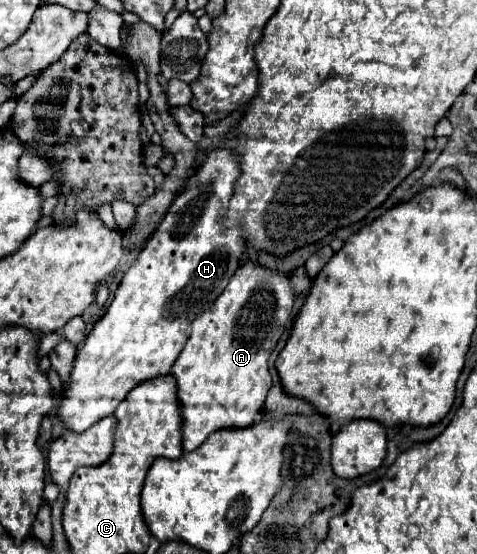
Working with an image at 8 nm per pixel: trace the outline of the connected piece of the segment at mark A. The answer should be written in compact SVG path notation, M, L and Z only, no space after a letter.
M247 260L233 274L217 302L197 316L189 342L171 370L181 404L185 452L201 446L215 430L249 428L263 420L257 414L263 410L265 394L271 386L267 360L283 334L293 298L289 276L273 274Z

